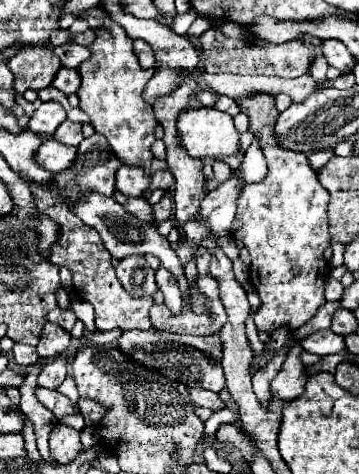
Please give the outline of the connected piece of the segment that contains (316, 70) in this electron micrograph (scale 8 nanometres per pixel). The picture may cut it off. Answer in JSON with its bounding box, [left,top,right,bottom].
[311,48,327,90]

